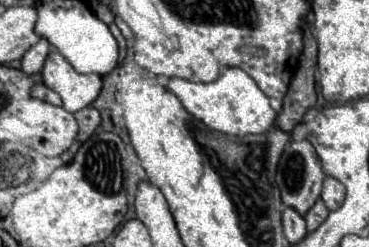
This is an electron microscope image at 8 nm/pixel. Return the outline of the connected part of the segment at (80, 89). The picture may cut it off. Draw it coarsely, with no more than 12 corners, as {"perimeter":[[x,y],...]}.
{"perimeter":[[52,49],[42,83],[64,109],[88,107],[102,89],[96,73],[80,75]]}

